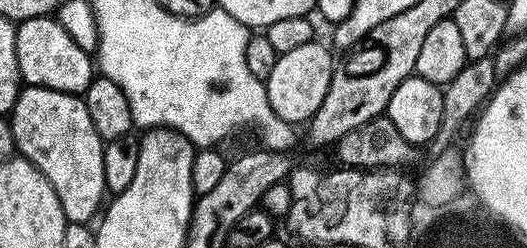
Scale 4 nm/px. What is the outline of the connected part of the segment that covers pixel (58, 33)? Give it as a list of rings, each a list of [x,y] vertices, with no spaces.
[[[56,17],[23,20],[16,27],[16,56],[21,80],[30,87],[45,87],[80,95],[94,78],[93,56],[74,45],[74,37],[62,29]]]

